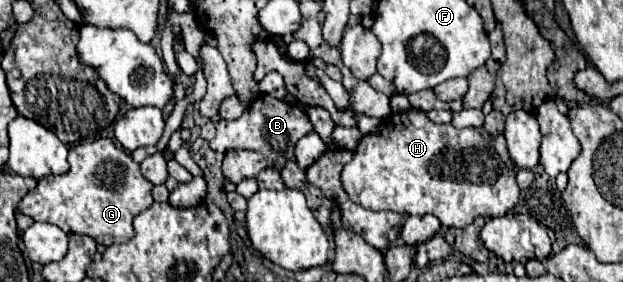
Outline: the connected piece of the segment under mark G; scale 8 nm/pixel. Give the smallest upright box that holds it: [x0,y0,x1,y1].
[18,137,154,245]

